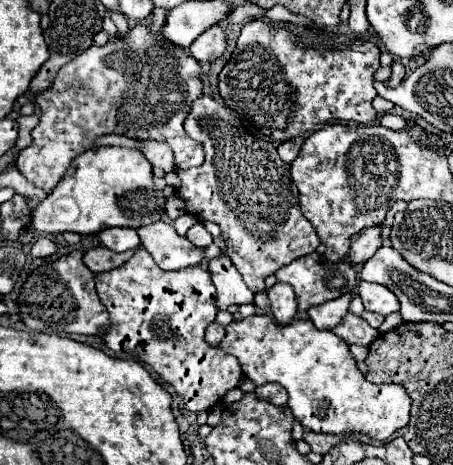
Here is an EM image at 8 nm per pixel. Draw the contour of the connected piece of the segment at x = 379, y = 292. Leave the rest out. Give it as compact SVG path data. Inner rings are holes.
M360 281L358 295L362 297L362 303L364 303L366 311L374 311L374 313L380 313L380 315L388 315L388 313L394 313L394 311L400 309L400 303L392 295L392 291L384 289L384 285Z

